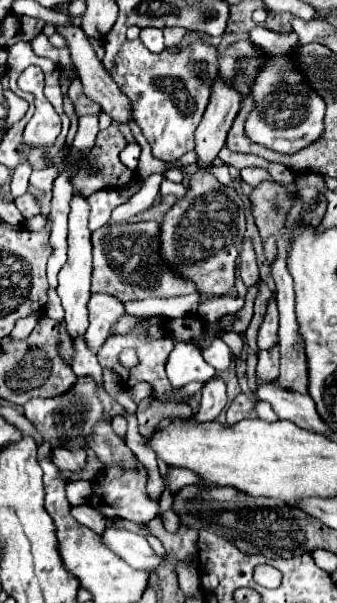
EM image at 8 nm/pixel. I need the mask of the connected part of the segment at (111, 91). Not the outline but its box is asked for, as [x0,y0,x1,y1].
[56,23,134,123]

